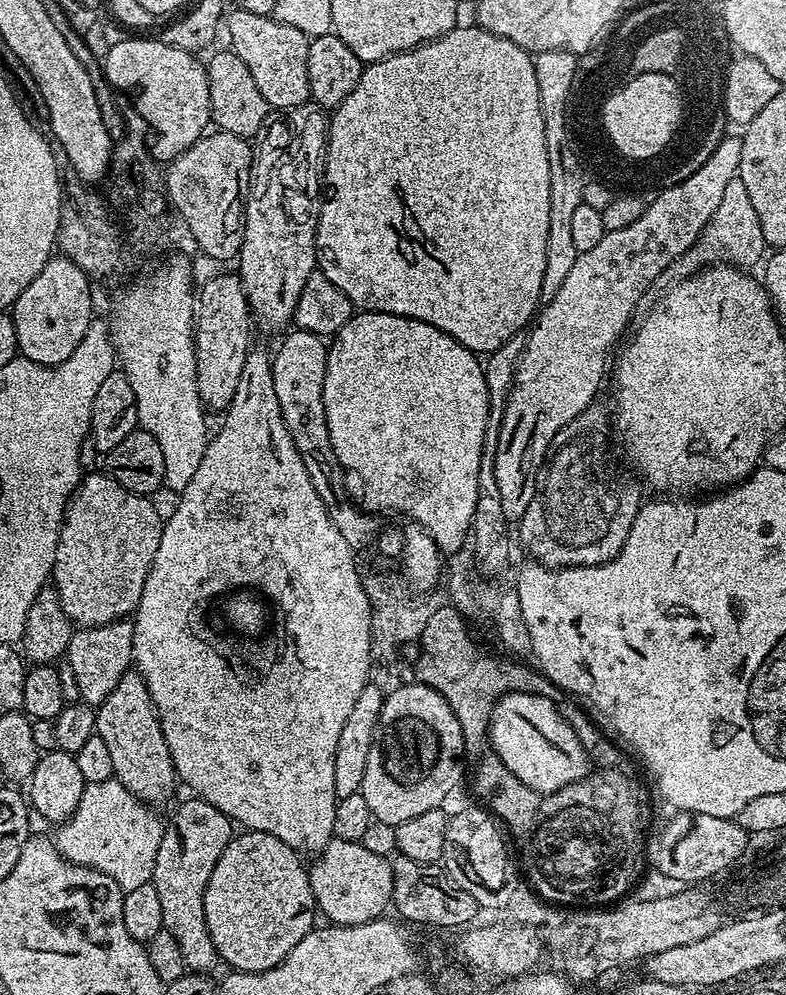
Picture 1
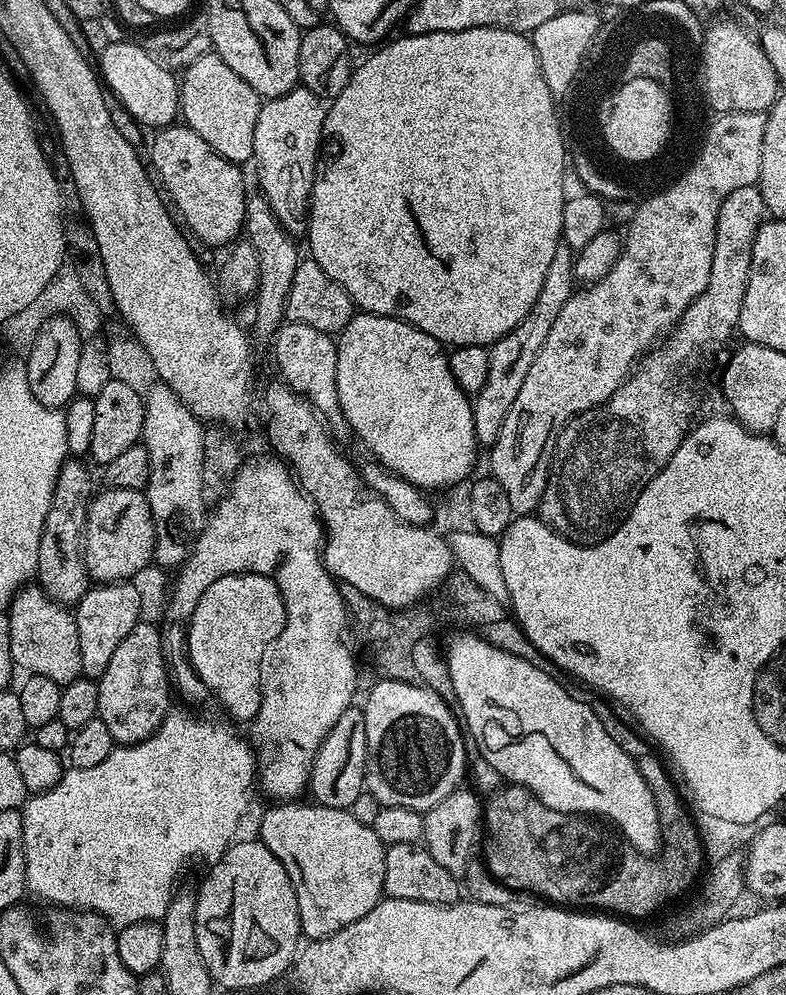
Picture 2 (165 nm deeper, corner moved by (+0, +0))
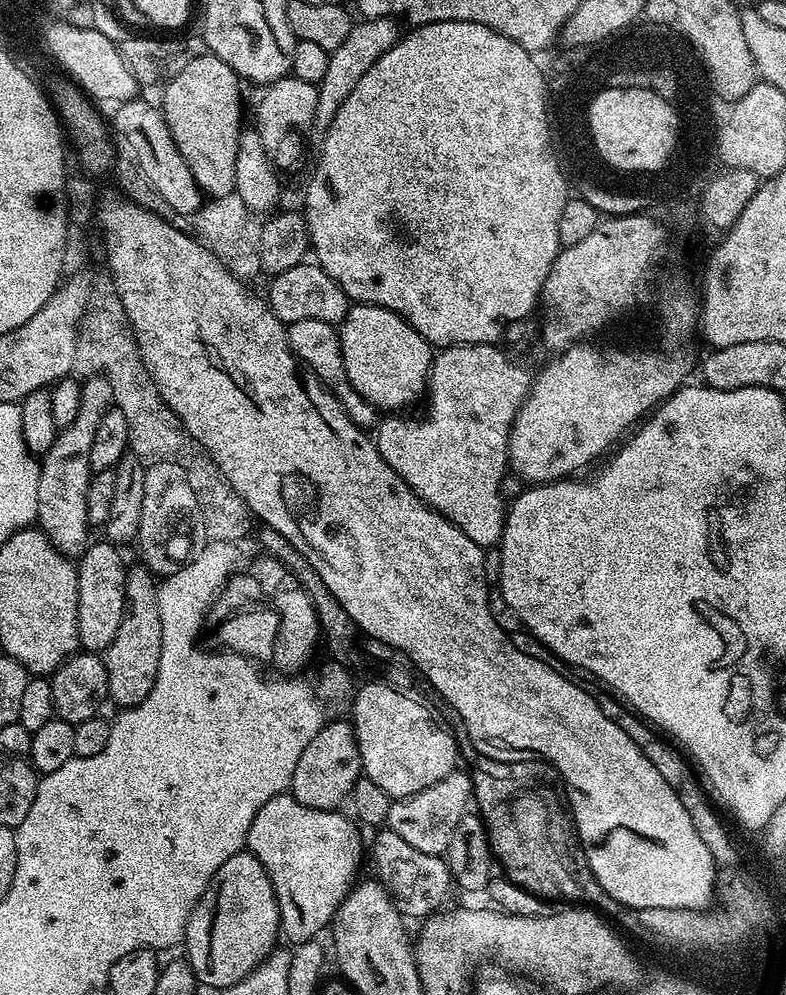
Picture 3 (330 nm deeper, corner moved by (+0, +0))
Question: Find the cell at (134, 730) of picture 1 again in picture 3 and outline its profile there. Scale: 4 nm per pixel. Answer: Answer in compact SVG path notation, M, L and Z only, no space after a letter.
M144 566L127 569L128 580L124 583L124 617L114 642L102 659L108 679L108 700L121 709L133 708L150 694L154 678L158 674L158 658L162 658L162 621L158 618L157 577Z

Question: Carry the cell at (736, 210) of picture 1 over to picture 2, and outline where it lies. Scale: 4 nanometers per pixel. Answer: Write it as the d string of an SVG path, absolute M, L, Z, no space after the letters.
M747 184L738 190L734 190L730 194L726 194L726 198L722 202L722 206L718 210L718 226L716 227L716 237L714 238L714 262L710 266L710 282L706 282L706 290L702 290L702 294L696 301L684 311L684 316L676 325L674 331L667 337L668 345L661 352L652 350L647 353L639 361L638 367L629 375L628 379L622 382L622 386L618 386L618 390L614 390L614 394L604 404L599 404L597 408L591 408L585 412L578 412L560 431L556 437L556 450L552 454L552 467L548 473L548 481L546 482L546 490L542 490L542 498L538 515L542 522L546 522L560 536L564 536L568 540L574 541L576 544L596 544L599 540L604 540L610 533L617 528L618 525L628 515L628 511L632 508L632 504L636 501L637 496L648 483L656 479L659 472L663 472L666 465L671 464L674 450L680 448L680 443L684 441L690 431L690 425L693 423L692 411L696 408L696 371L700 368L704 356L710 356L718 351L728 339L731 338L732 332L737 331L740 322L740 311L742 310L742 298L746 294L746 282L750 278L750 254L754 250L754 238L758 234L761 224L766 219L766 209L764 207L764 199L760 193L759 187L754 184Z

